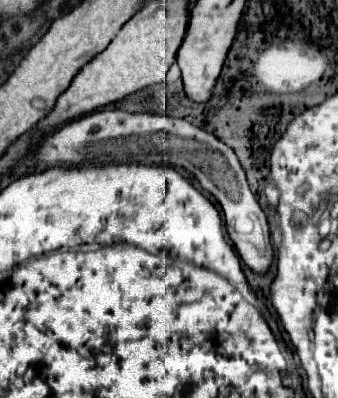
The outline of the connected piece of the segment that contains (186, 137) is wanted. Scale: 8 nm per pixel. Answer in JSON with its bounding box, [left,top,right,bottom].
[36,110,272,274]

